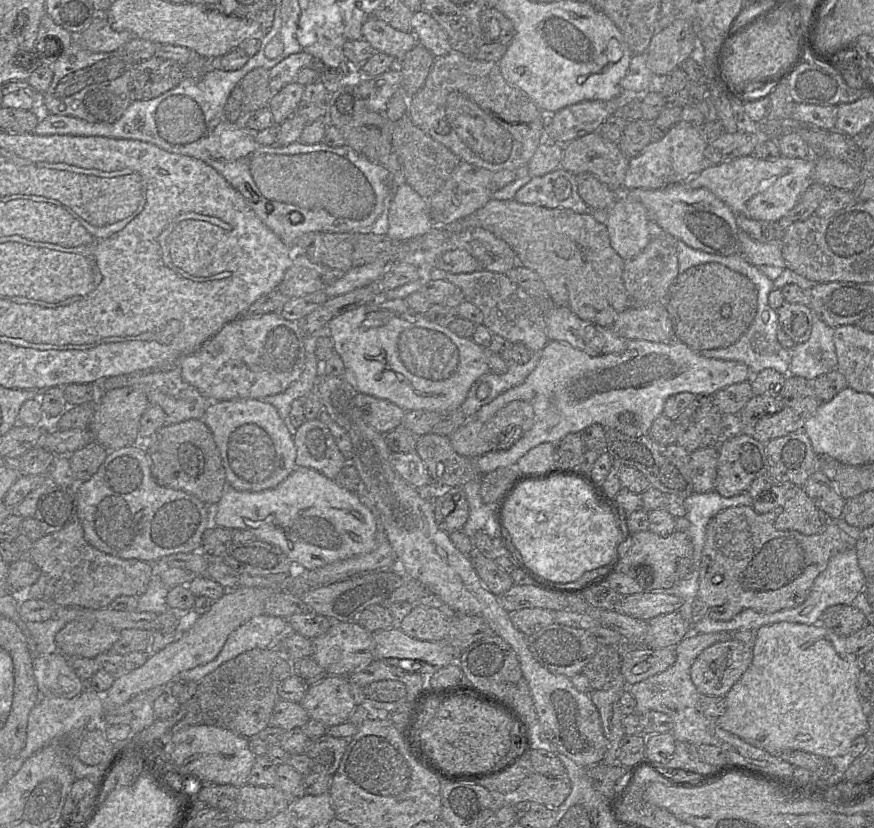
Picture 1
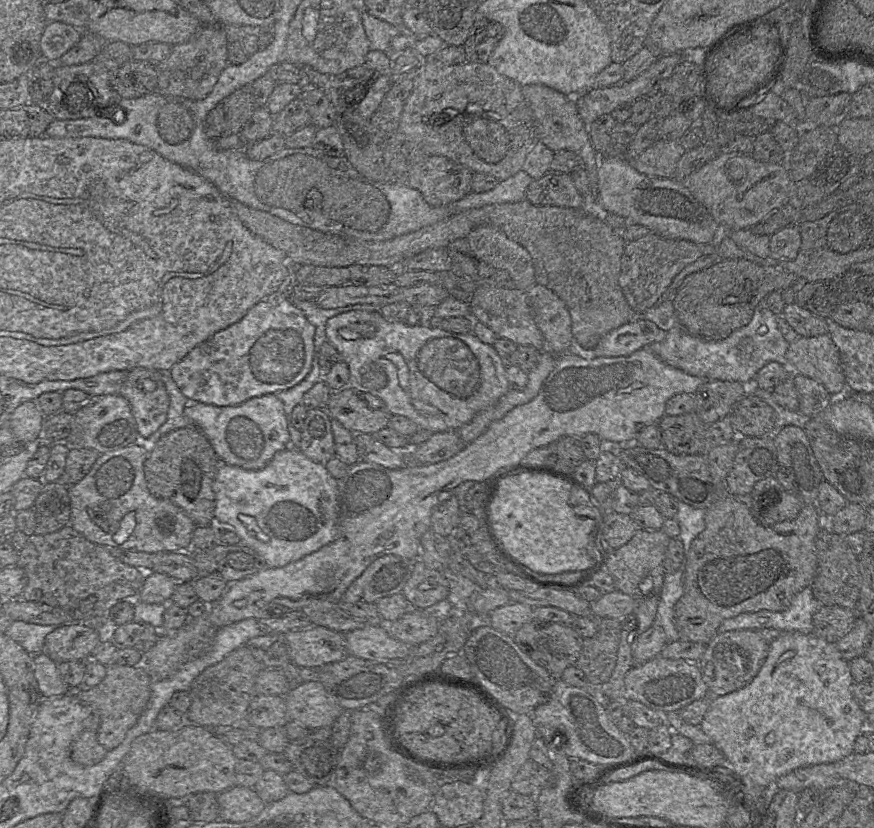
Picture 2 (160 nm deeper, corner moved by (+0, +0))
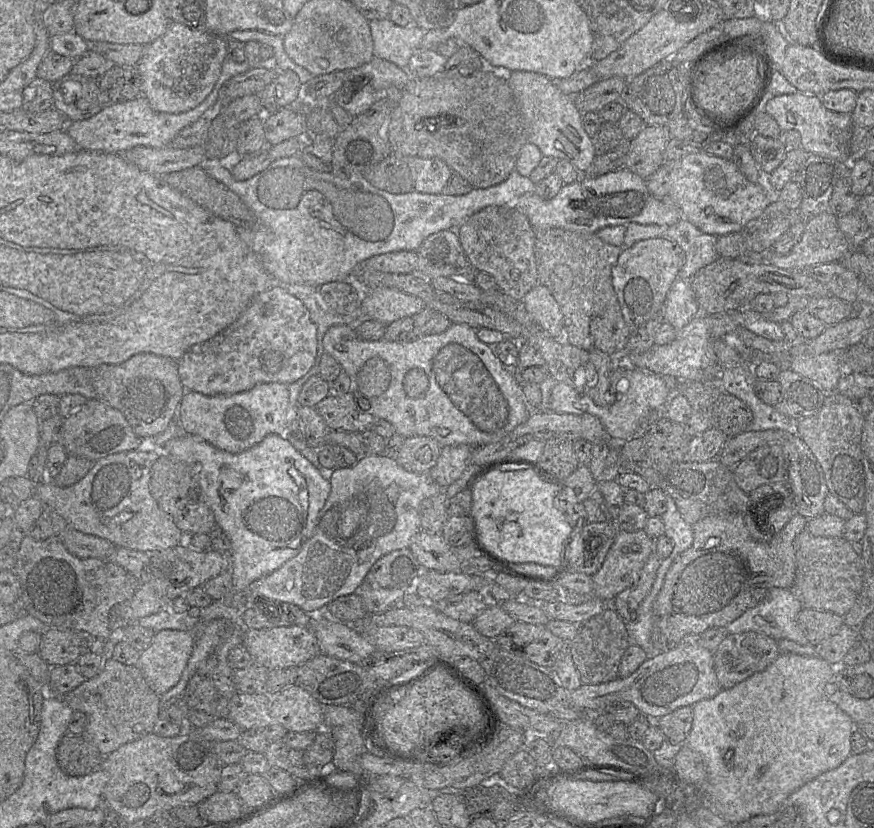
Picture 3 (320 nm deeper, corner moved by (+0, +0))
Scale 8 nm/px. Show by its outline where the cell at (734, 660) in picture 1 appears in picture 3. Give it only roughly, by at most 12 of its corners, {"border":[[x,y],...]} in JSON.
{"border":[[757,631],[729,633],[713,652],[722,689],[781,654]]}

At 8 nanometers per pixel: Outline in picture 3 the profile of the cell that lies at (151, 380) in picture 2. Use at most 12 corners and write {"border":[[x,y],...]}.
{"border":[[140,353],[92,371],[97,399],[139,438],[164,431],[186,392],[178,361]]}

